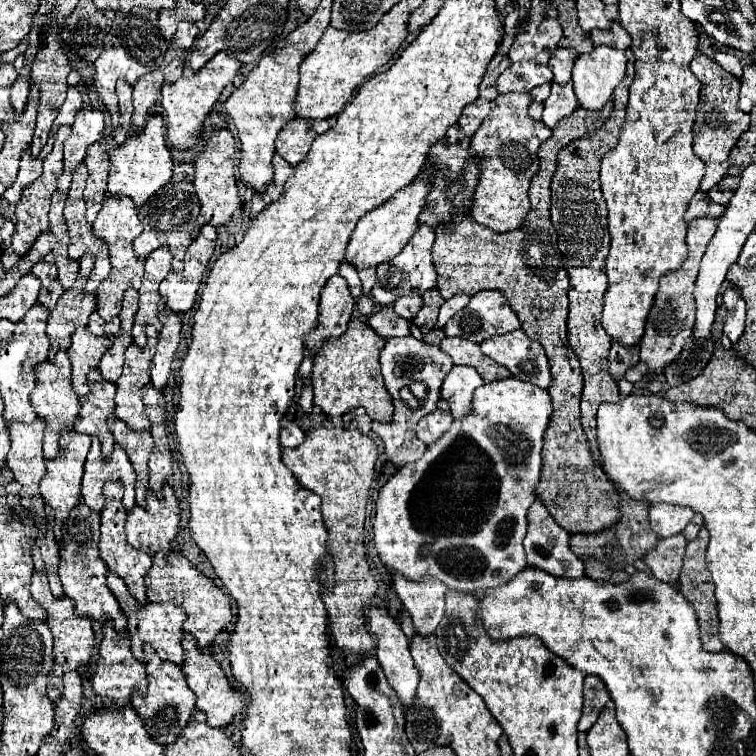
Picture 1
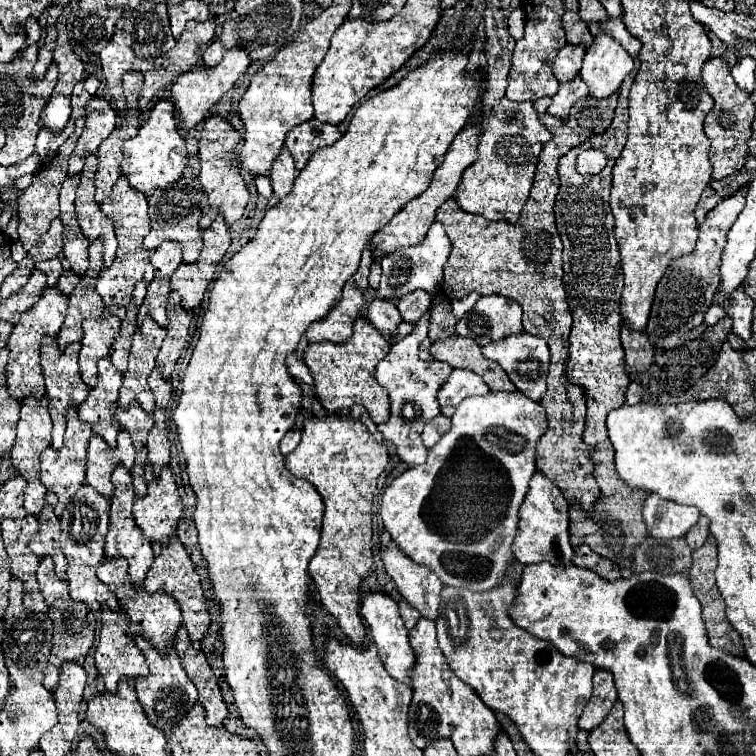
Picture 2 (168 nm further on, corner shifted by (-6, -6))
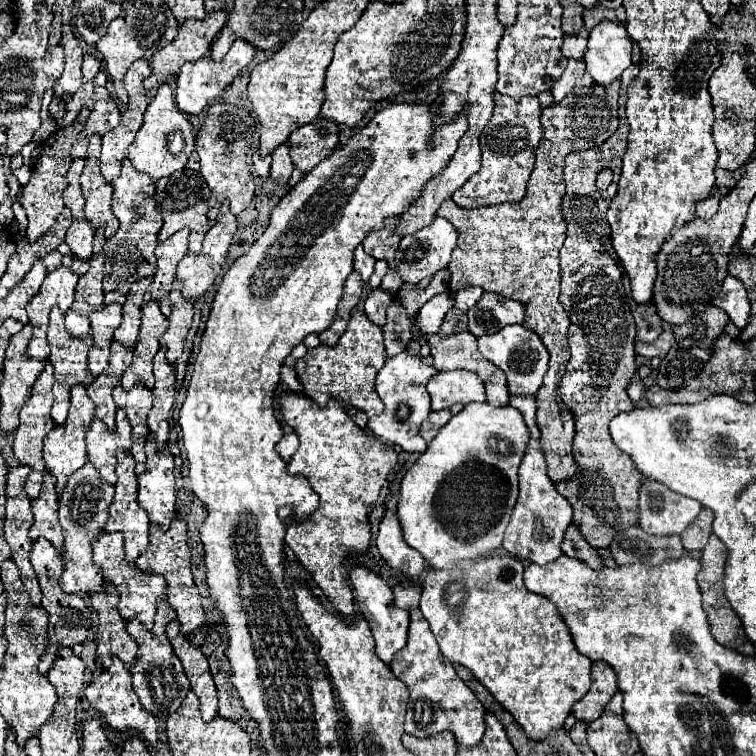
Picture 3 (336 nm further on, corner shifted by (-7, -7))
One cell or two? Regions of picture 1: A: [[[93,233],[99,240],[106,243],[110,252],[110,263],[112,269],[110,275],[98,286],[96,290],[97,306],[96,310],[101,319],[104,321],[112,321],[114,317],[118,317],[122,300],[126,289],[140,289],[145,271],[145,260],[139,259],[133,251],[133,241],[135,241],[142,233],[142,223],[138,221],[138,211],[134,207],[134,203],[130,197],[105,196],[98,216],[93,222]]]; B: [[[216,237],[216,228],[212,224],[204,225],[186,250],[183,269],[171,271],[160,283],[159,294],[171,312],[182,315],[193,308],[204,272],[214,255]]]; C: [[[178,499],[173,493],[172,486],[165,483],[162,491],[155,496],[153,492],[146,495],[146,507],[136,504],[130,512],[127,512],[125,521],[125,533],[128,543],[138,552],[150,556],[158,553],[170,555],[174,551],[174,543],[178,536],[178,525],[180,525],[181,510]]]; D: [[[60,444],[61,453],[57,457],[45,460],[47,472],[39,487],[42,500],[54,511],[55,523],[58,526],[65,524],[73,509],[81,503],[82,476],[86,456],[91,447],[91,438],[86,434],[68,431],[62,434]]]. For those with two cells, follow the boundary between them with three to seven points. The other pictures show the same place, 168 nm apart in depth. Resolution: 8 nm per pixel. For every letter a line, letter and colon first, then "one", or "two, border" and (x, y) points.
A: one
B: one
C: one
D: one

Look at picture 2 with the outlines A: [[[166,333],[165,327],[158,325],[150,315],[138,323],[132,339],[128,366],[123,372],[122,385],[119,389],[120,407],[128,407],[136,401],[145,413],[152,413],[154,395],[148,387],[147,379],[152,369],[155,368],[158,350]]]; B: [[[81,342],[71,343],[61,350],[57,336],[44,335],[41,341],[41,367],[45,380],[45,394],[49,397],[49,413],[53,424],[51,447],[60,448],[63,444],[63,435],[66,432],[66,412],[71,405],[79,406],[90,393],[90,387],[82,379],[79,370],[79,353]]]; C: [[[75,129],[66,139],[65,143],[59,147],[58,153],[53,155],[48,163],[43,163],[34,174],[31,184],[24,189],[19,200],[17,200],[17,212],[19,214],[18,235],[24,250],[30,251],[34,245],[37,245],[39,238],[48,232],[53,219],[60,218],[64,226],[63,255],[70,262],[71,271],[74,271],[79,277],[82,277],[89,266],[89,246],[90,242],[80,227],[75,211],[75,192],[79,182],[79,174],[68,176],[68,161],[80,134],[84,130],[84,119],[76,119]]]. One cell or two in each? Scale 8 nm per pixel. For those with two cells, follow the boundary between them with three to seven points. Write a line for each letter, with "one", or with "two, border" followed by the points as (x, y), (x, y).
A: one
B: one
C: two, border (68, 176), (59, 188), (59, 217)

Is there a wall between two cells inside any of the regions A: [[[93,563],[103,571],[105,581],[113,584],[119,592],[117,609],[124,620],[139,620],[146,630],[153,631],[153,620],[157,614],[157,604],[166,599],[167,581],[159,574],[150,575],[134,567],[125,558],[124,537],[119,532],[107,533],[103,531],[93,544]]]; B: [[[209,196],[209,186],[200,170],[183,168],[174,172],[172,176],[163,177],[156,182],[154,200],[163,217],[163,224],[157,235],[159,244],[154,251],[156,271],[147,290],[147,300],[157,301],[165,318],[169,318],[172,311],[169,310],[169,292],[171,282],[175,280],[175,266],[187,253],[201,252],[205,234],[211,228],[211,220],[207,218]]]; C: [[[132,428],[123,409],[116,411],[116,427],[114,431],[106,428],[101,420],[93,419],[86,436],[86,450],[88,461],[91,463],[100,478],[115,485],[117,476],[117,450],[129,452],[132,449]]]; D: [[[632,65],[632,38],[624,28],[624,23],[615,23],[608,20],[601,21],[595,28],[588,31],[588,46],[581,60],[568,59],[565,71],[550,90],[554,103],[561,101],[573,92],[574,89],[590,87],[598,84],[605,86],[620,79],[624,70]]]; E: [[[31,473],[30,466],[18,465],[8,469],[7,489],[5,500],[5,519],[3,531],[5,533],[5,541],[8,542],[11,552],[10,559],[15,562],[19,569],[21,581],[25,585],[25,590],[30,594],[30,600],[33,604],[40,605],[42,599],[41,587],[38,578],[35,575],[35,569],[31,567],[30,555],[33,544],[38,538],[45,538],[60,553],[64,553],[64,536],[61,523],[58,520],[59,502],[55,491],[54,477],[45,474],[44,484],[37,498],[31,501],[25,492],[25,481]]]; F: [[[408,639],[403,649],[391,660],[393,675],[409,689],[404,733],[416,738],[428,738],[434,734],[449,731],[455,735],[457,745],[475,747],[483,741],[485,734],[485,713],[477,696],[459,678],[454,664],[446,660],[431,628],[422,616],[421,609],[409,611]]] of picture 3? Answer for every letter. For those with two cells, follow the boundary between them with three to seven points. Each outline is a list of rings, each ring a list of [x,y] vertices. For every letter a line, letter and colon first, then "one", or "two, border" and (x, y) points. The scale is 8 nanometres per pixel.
A: one
B: two, border (159, 242), (175, 231), (186, 228), (189, 231), (187, 239), (189, 252)
C: one
D: two, border (582, 58), (585, 70), (594, 83)
E: two, border (31, 501), (30, 508), (33, 520), (28, 530), (28, 536), (34, 542)
F: one

